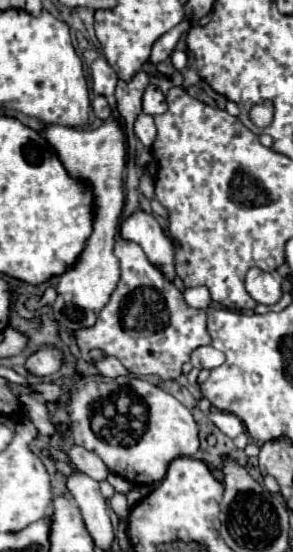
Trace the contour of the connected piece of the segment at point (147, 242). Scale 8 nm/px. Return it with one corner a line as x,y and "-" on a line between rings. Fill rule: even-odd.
135,210
129,218
121,220
121,228
119,228
121,238
137,242
147,258
159,266
165,274
165,278
173,280
175,276
175,268
173,268
173,244
165,238
159,222
155,220
153,214
147,214
143,210

